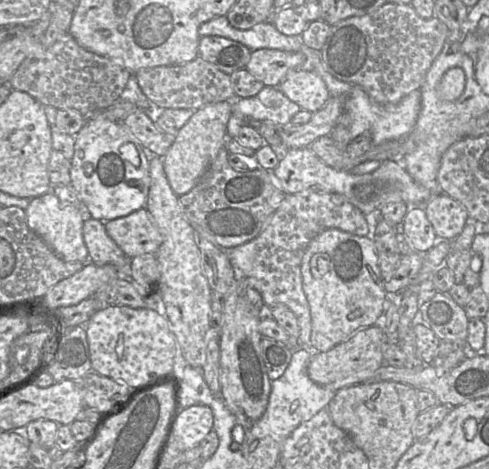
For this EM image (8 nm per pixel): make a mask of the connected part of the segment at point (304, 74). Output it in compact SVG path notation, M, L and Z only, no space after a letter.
M307 67L290 71L278 88L301 109L311 113L321 109L330 98L324 80Z

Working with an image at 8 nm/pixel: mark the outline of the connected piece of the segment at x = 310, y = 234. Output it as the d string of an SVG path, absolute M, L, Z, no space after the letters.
M338 193L288 194L261 233L249 242L225 250L240 276L261 294L267 308L286 306L297 318L299 347L308 347L311 337L310 308L303 291L301 264L309 243L321 232L337 228L358 236L368 235L365 215Z

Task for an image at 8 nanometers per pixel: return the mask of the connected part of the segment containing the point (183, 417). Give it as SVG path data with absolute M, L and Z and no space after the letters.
M193 405L178 413L172 427L168 450L184 452L197 447L213 429L213 414L205 405Z

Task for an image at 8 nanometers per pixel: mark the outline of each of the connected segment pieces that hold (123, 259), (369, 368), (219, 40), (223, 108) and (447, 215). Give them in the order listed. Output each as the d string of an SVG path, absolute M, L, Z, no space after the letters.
M88 217L83 224L83 239L94 264L112 265L122 274L127 270L131 259L109 237L105 222Z
M376 325L361 330L327 352L313 353L308 376L316 384L333 391L371 381L383 365L382 346L387 341L388 336Z
M210 35L199 39L199 56L229 75L245 68L250 55L251 50L244 44L226 37Z
M222 101L205 105L191 116L177 131L176 138L163 156L164 172L171 189L177 196L188 193L202 177L208 166L226 146L227 125L232 114L233 102Z
M442 192L435 193L424 205L424 209L441 240L453 241L470 221L465 206Z

